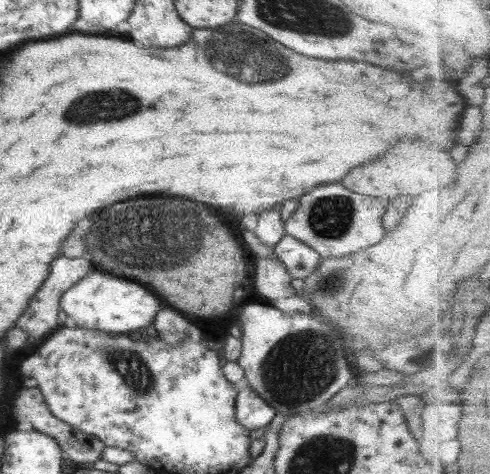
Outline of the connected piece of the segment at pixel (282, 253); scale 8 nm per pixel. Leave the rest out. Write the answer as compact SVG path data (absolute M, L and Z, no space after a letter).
M284 234L272 248L272 254L282 262L291 278L303 280L321 259L312 248L287 234Z

